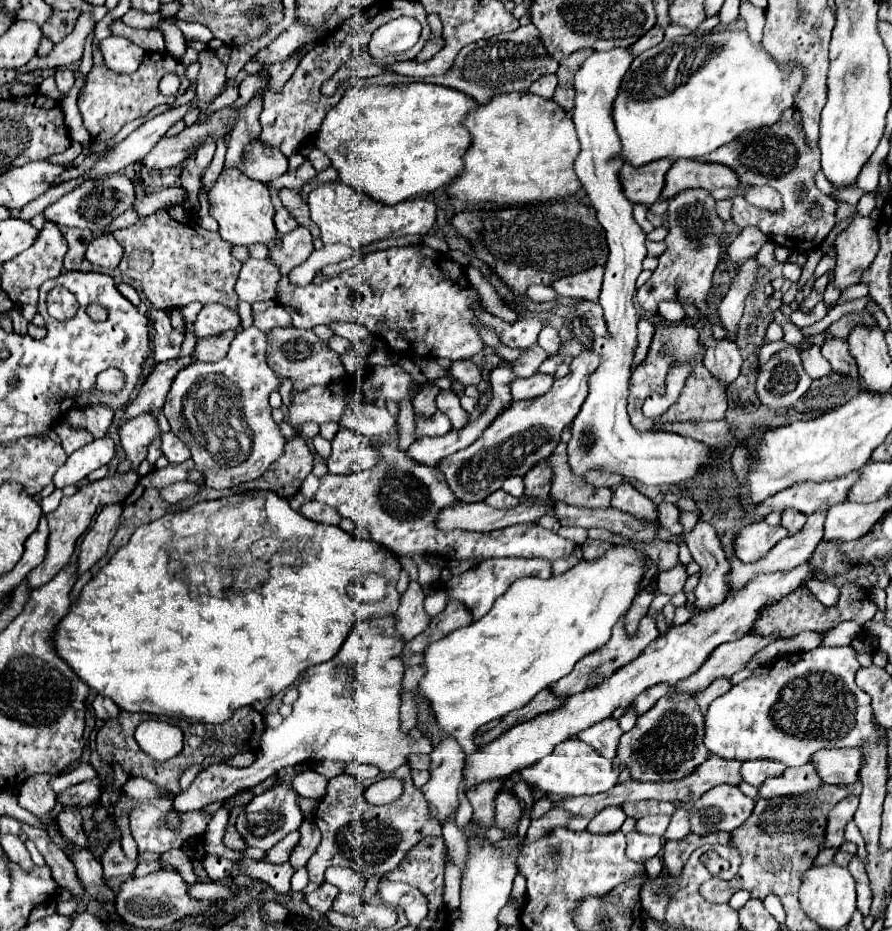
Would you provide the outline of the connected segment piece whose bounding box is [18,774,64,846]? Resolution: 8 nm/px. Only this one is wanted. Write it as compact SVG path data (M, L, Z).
M36 774L32 778L28 778L28 782L24 782L18 790L18 804L22 808L26 808L28 812L34 812L40 820L44 820L48 824L48 832L50 832L50 838L54 844L58 846L64 846L62 838L54 834L54 820L48 818L48 812L52 810L52 806L56 804L56 794L54 790L50 788L50 780L54 778L56 774Z

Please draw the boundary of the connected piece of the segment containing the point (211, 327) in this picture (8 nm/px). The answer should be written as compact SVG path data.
M208 304L200 310L194 328L196 328L196 336L204 338L204 336L214 336L214 334L222 334L226 330L234 330L240 326L240 314L236 310L228 310L228 306L220 306L220 304Z

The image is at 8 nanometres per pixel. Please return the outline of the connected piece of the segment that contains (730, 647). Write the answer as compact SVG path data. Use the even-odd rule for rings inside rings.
M746 634L744 638L736 640L736 642L728 642L728 644L720 644L704 662L704 666L692 674L690 678L686 678L684 682L676 684L676 690L682 692L700 692L704 690L714 678L720 676L732 676L736 672L740 672L742 668L746 668L746 664L752 660L752 656L762 650L764 646L768 646L770 642L774 642L774 638L760 638L758 634Z

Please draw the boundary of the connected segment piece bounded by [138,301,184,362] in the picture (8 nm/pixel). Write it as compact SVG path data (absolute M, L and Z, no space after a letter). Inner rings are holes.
M144 301L140 302L138 311L146 314L150 318L150 322L154 322L154 352L152 352L154 360L164 362L164 360L176 358L180 354L184 334L180 330L172 328L170 318L164 312L148 312Z

